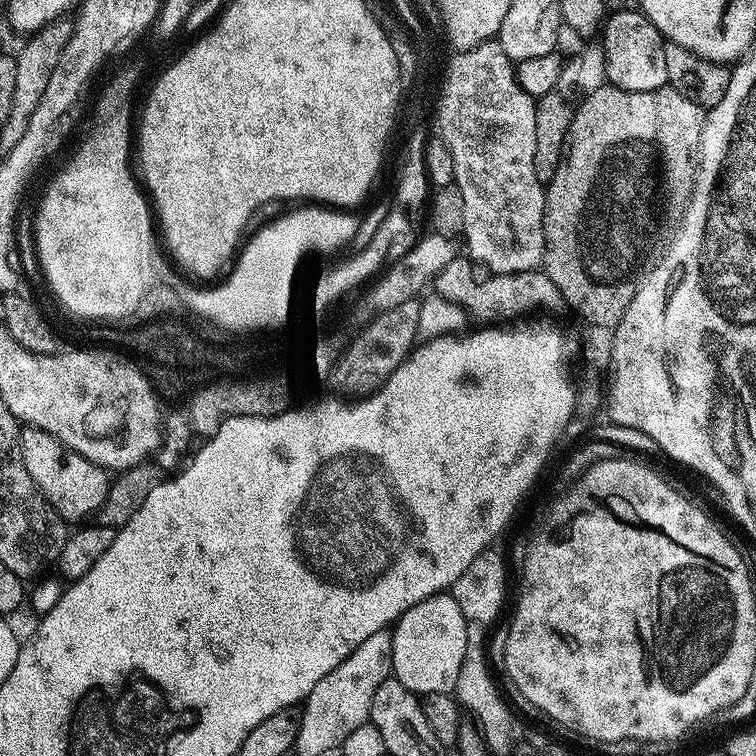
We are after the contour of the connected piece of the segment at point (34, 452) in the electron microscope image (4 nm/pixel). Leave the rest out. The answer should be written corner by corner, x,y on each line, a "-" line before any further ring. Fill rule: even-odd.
24,426
20,428
20,453
22,454
22,462
26,466
26,470
30,474
30,478
34,478
34,482
38,486
38,490
52,504
52,508
66,522
72,520
80,520
82,522
86,516
91,517
99,511
99,508
108,493
108,485
110,476
105,469
98,467
94,462
90,462
86,458
82,458
74,450
65,448
58,438
54,438
50,434
46,434
46,430

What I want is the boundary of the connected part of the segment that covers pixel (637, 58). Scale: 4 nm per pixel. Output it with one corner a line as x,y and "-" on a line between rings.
612,12
602,27
607,83
622,90
658,90
668,84
666,41
643,12

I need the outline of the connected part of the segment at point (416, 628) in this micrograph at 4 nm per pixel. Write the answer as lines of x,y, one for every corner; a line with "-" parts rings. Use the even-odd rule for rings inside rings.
451,593
432,595
406,610
392,628
391,664
393,679
419,696
453,693
466,654
466,630
469,621

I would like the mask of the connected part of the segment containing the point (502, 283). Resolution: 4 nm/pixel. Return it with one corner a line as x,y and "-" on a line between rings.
457,254
436,275
434,281
435,295
442,298
450,298
450,302
458,302
464,311
476,316
480,322
498,322
502,316
512,316
518,312
526,312
530,308
536,308
539,304
548,304
557,299
558,293
554,282
543,272
519,272
518,274
506,274
498,276
489,275
489,280
476,280
477,265
467,255

